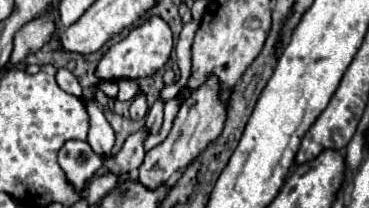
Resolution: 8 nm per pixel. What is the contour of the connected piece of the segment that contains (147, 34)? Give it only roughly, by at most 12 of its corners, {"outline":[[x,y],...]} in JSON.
{"outline":[[150,17],[98,63],[104,81],[154,75],[174,41]]}

